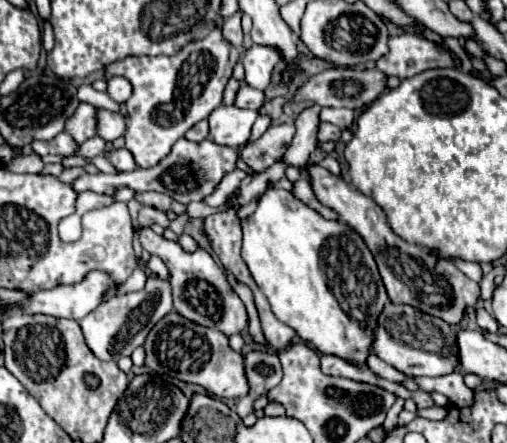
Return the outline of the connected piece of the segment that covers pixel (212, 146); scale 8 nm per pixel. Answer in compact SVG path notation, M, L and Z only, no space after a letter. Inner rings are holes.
M180 138L172 152L154 168L140 168L134 172L122 172L122 174L86 174L82 178L78 178L72 186L76 192L84 192L84 190L92 190L98 194L114 194L116 190L120 190L122 186L128 186L136 192L144 192L144 190L156 190L162 192L170 198L174 198L176 202L188 204L194 200L202 200L204 196L208 196L210 192L214 192L216 184L222 180L224 174L232 172L236 168L236 160L238 160L238 150L228 148L228 146L218 146L216 142L212 142L210 138L202 140L202 142L188 142L186 138Z

